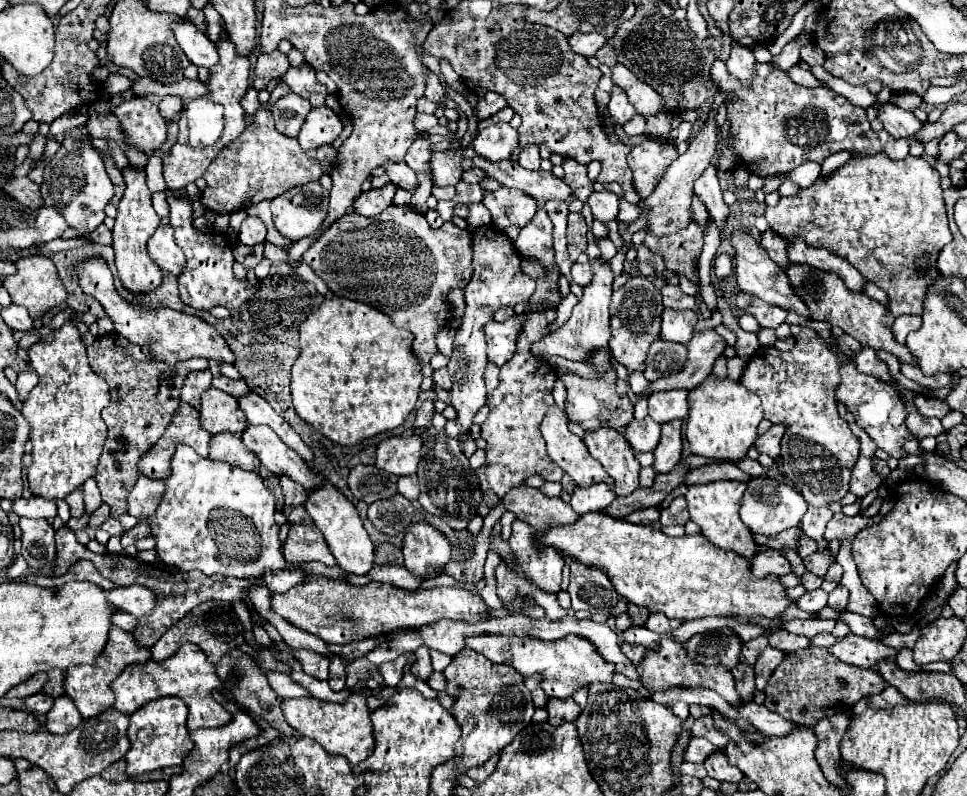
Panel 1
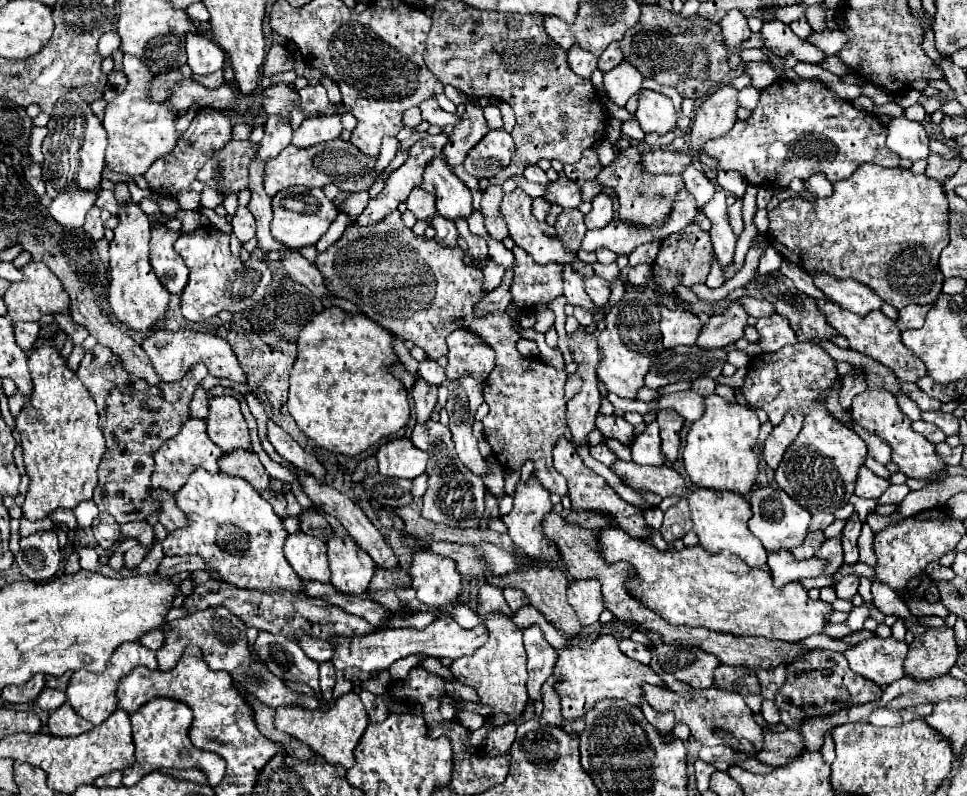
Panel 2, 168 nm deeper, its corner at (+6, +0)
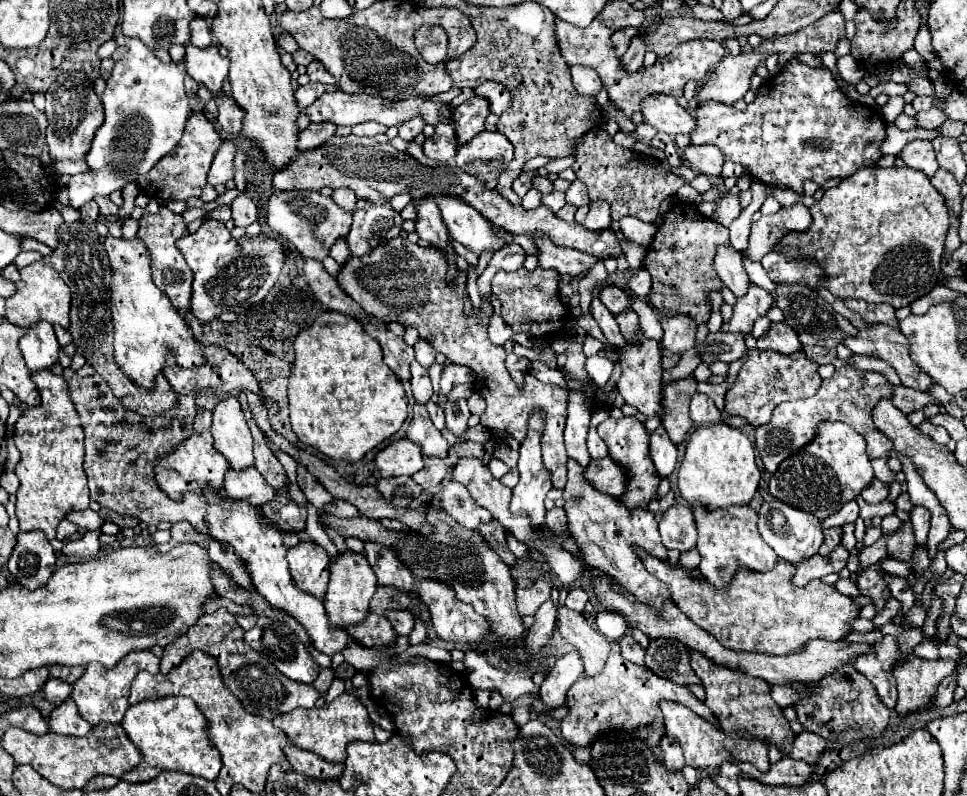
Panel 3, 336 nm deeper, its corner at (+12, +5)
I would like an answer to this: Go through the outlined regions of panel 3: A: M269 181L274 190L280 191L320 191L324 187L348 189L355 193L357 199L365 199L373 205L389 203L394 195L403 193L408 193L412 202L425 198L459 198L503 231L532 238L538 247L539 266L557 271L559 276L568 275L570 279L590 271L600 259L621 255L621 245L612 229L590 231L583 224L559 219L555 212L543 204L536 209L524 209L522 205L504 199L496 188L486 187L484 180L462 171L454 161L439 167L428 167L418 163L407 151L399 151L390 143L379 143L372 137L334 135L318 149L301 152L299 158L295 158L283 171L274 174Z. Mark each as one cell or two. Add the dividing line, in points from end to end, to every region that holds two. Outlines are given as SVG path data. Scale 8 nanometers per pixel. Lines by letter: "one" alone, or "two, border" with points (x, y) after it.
A: two, border (532, 238), (544, 236), (553, 244), (575, 248), (583, 252), (595, 254), (600, 258)

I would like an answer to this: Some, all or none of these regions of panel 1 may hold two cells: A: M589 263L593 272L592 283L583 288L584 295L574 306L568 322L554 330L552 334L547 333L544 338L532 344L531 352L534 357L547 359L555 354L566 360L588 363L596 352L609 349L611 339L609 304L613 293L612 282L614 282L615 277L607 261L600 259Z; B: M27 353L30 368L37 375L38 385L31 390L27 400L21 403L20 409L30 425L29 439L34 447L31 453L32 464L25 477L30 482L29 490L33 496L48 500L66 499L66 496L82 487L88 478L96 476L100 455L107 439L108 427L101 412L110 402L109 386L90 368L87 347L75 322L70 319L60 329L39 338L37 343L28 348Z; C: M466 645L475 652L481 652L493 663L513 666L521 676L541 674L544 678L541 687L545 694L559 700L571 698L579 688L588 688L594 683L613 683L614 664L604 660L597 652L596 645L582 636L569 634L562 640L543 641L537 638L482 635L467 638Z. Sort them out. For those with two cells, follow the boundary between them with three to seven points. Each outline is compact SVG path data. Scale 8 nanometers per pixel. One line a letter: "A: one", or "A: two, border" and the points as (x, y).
A: one
B: one
C: one

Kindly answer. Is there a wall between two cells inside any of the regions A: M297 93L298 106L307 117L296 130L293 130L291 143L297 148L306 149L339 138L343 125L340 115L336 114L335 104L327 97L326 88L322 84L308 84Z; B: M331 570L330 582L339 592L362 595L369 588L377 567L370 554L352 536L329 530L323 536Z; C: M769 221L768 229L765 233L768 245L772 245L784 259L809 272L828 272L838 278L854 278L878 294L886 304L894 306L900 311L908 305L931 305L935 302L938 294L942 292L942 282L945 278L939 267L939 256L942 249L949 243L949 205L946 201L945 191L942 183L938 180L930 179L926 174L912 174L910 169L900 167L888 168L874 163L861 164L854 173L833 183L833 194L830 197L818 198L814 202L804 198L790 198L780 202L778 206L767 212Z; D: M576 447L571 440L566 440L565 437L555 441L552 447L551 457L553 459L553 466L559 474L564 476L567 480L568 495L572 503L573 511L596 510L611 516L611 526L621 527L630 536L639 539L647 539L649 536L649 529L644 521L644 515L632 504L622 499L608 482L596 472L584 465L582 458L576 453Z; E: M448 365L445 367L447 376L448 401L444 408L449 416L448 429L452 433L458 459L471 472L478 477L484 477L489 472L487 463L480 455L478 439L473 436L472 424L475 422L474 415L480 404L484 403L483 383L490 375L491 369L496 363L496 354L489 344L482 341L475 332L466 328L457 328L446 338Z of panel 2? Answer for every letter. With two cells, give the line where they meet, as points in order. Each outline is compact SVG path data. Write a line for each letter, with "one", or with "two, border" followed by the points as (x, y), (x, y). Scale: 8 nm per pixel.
A: two, border (335, 114), (315, 114), (307, 117)
B: one
C: one
D: one
E: two, border (448, 380), (460, 373), (470, 372), (483, 382)

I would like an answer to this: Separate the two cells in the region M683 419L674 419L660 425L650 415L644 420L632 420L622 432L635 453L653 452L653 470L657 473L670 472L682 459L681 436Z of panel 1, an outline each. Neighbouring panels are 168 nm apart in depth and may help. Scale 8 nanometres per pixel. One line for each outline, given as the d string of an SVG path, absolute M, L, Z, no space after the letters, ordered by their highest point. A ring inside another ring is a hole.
M650 415L644 420L632 420L622 432L635 453L654 452L661 438L661 425Z
M674 419L661 425L660 442L654 449L653 470L657 473L670 472L682 459L683 441L681 436L683 419Z

